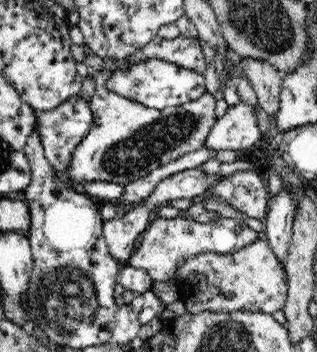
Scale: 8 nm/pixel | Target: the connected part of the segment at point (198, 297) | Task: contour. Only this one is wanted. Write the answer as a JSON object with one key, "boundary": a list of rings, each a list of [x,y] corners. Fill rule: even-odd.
{"boundary":[[[257,239],[229,255],[203,251],[188,257],[175,268],[173,281],[189,313],[243,311],[271,315],[282,310],[287,296],[286,272],[267,241]]]}

